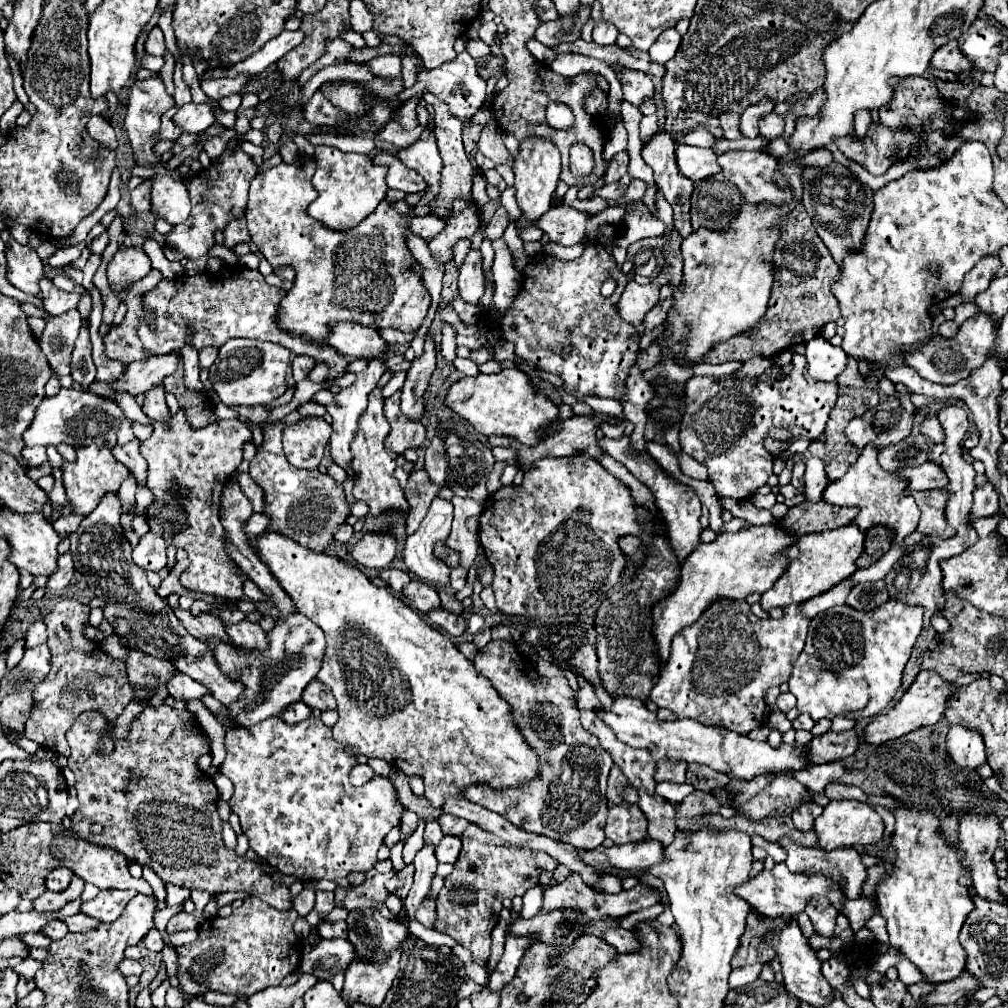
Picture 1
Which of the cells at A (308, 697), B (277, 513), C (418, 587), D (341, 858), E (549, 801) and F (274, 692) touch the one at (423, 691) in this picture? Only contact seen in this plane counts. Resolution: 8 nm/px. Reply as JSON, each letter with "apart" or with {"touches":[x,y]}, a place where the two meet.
{"A":{"touches":[330,690]},"B":{"touches":[294,541]},"C":{"touches":[412,607]},"D":{"touches":[342,744]},"E":{"touches":[517,728]},"F":{"touches":[323,634]}}

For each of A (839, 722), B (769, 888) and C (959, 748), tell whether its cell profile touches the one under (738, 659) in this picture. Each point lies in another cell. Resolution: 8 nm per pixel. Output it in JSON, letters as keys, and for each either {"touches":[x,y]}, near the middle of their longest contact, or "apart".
{"A":"apart","B":"apart","C":"apart"}

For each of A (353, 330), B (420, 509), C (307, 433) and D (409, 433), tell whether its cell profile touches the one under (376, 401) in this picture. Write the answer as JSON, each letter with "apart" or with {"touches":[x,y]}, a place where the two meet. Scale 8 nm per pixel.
{"A":"apart","B":{"touches":[407,502]},"C":"apart","D":{"touches":[388,432]}}

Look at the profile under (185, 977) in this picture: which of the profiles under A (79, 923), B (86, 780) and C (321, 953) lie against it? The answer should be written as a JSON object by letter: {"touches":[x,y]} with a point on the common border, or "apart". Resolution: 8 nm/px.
{"A":"apart","B":{"touches":[269,904]},"C":{"touches":[300,961]}}

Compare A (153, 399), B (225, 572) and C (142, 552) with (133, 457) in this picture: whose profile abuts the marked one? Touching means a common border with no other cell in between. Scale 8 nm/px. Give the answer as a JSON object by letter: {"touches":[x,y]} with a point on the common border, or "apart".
{"A":"apart","B":{"touches":[145,460]},"C":"apart"}

